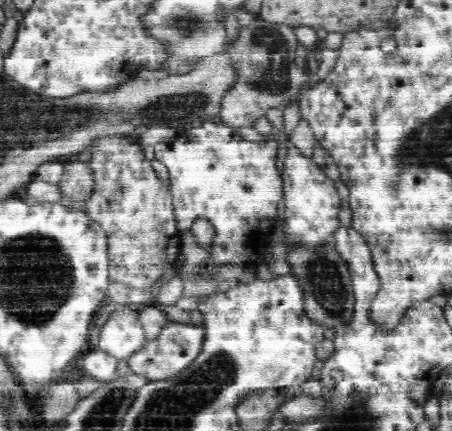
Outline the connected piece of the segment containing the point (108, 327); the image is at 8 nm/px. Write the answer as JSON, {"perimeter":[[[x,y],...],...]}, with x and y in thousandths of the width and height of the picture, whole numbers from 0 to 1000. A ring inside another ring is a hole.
{"perimeter":[[[283,705],[261,708],[226,756],[212,807],[235,814],[261,835],[288,831],[321,800],[321,770],[308,747],[308,726]]]}

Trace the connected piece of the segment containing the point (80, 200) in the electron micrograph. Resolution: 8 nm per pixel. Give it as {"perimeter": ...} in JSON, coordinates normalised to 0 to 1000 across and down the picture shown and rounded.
{"perimeter":[[[170,371],[150,376],[128,432],[137,457],[157,459],[166,478],[184,473],[201,457],[210,432],[199,383]]]}

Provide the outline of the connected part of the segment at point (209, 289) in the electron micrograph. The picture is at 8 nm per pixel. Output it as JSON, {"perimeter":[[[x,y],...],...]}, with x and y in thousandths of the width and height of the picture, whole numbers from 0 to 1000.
{"perimeter":[[[456,281],[440,295],[416,309],[396,309],[378,327],[358,327],[343,334],[343,369],[363,381],[374,397],[374,427],[383,464],[389,520],[398,536],[420,531],[434,506],[454,506],[478,531],[478,552],[469,571],[460,575],[465,599],[451,603],[440,617],[447,624],[442,645],[429,654],[409,645],[403,677],[407,684],[469,687],[480,675],[478,645],[462,645],[449,631],[460,624],[465,633],[480,617],[513,613],[546,617],[562,626],[562,617],[588,596],[588,571],[602,543],[606,510],[622,499],[626,469],[626,415],[622,397],[611,385],[611,355],[619,332],[602,311],[584,329],[558,329],[542,325],[527,295],[513,295],[496,285]]]}

